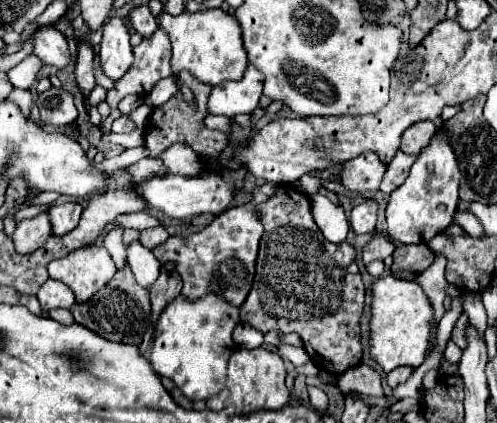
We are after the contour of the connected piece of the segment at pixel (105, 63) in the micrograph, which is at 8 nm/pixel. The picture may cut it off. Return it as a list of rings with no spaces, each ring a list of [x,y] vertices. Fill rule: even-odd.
[[[113,16],[103,26],[103,40],[101,40],[101,50],[99,50],[101,68],[113,80],[123,76],[129,70],[131,62],[135,60],[129,38],[131,34],[125,24],[125,18]]]

